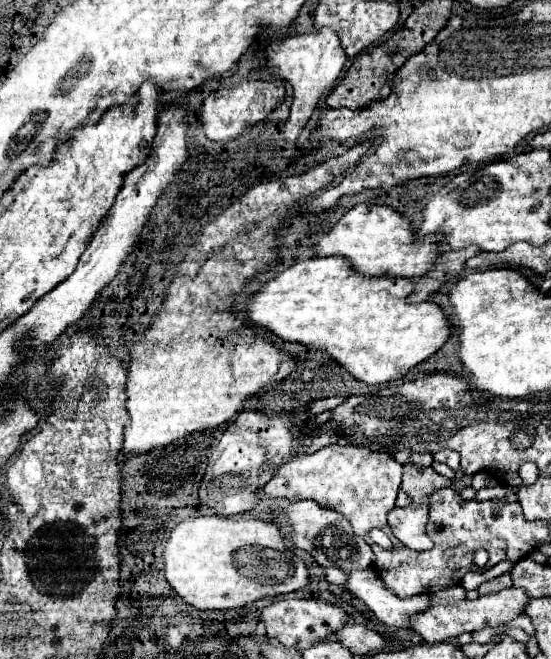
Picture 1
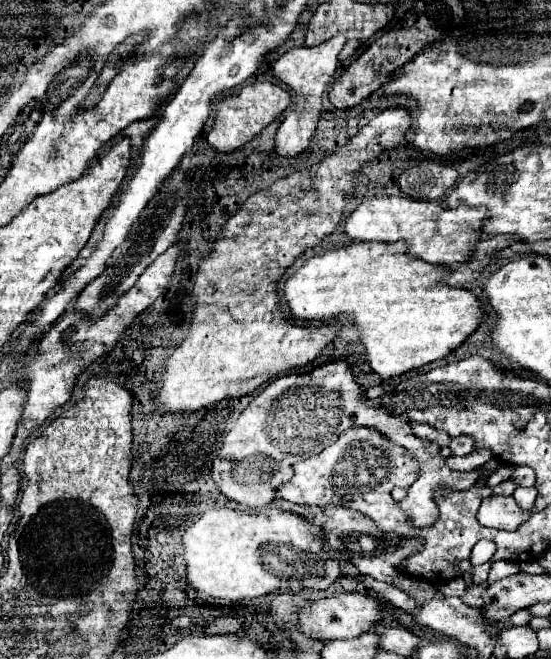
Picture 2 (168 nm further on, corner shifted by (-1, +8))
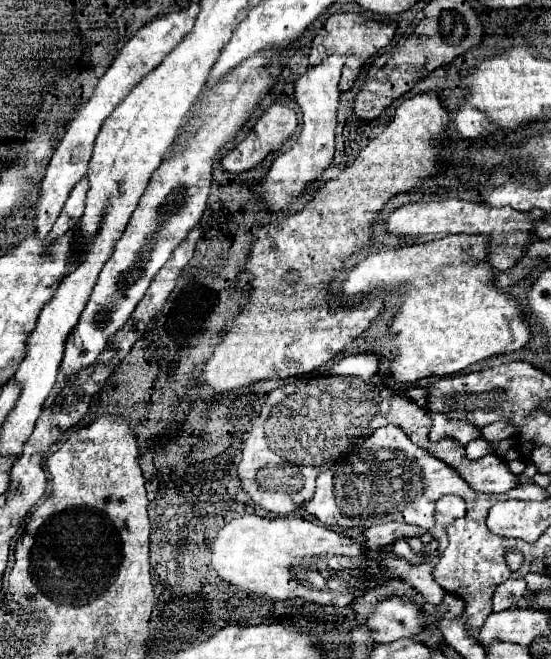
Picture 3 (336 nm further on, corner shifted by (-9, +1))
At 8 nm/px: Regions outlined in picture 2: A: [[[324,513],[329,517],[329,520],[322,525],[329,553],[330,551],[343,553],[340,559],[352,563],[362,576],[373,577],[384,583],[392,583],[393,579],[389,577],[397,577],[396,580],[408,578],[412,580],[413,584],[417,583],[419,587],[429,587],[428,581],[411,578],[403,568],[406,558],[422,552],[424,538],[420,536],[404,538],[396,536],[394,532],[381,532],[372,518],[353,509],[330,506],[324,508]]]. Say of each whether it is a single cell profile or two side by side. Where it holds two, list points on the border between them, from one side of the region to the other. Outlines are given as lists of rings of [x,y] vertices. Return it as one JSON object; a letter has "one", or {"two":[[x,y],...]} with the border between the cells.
{"A":"one"}

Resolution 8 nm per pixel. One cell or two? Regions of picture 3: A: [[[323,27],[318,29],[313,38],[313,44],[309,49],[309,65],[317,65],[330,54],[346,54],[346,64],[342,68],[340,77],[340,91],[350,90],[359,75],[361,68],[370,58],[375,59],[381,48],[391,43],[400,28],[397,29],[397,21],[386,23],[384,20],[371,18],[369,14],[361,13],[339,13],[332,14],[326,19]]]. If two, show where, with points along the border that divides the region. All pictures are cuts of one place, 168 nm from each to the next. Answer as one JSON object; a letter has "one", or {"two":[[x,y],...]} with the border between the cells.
{"A":"one"}

